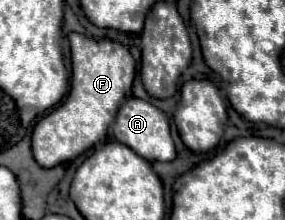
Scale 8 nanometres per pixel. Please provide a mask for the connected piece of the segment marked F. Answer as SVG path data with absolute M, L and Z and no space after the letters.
M69 33L69 43L73 61L69 97L33 129L33 157L41 167L55 167L73 161L77 155L105 139L135 77L135 61L121 43L109 39L87 39L79 33Z

